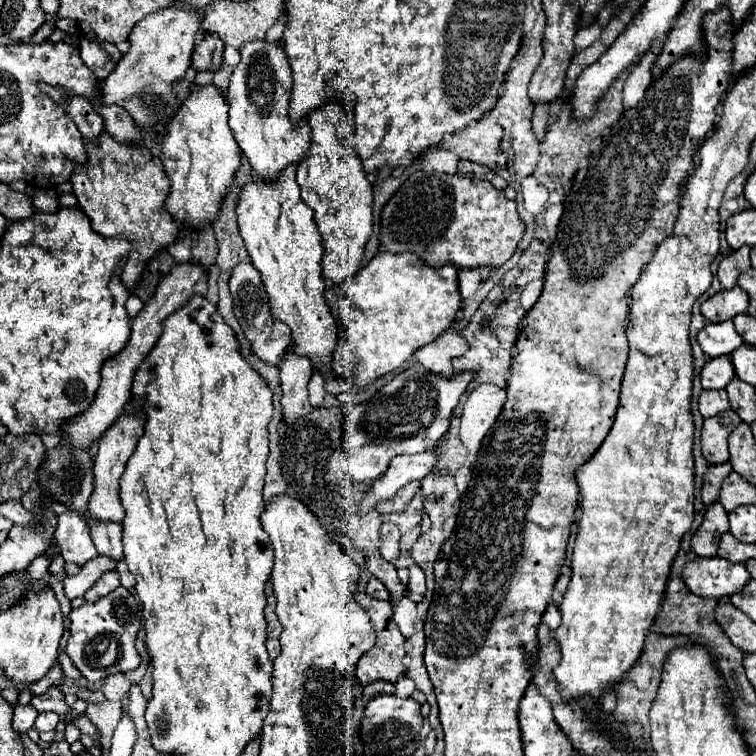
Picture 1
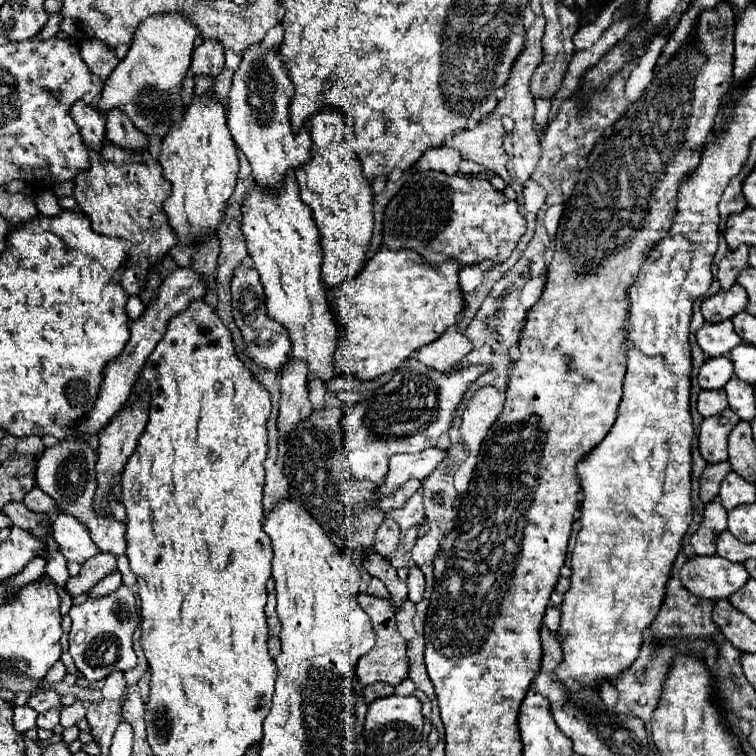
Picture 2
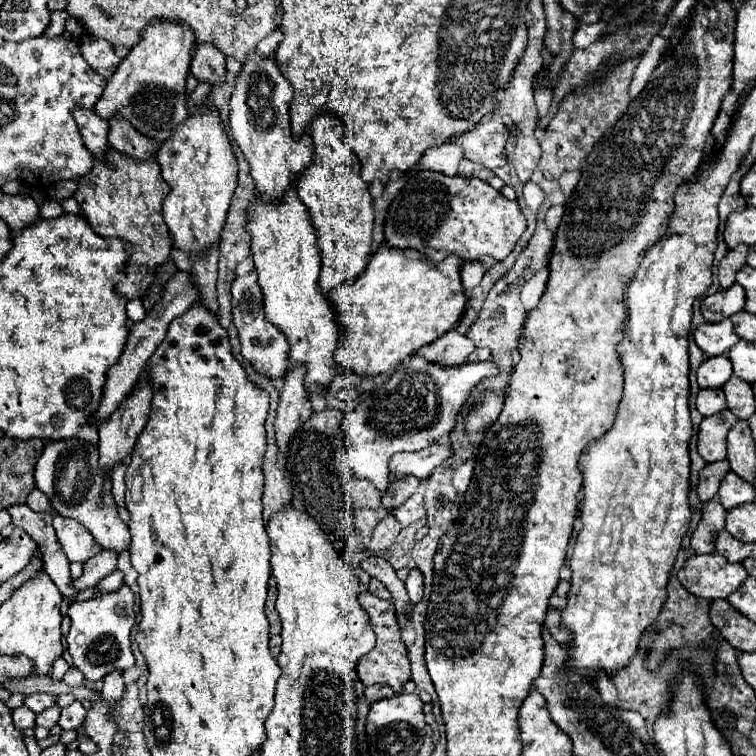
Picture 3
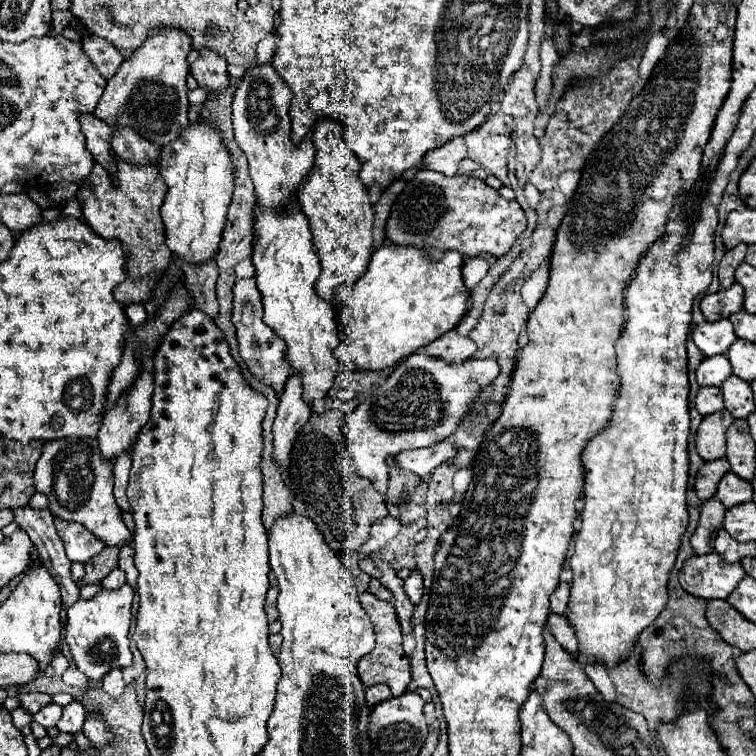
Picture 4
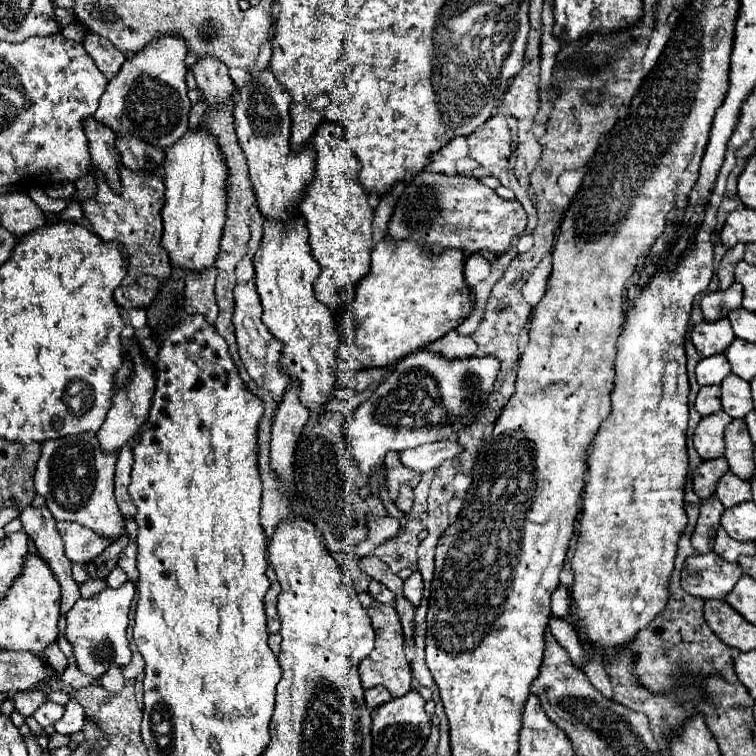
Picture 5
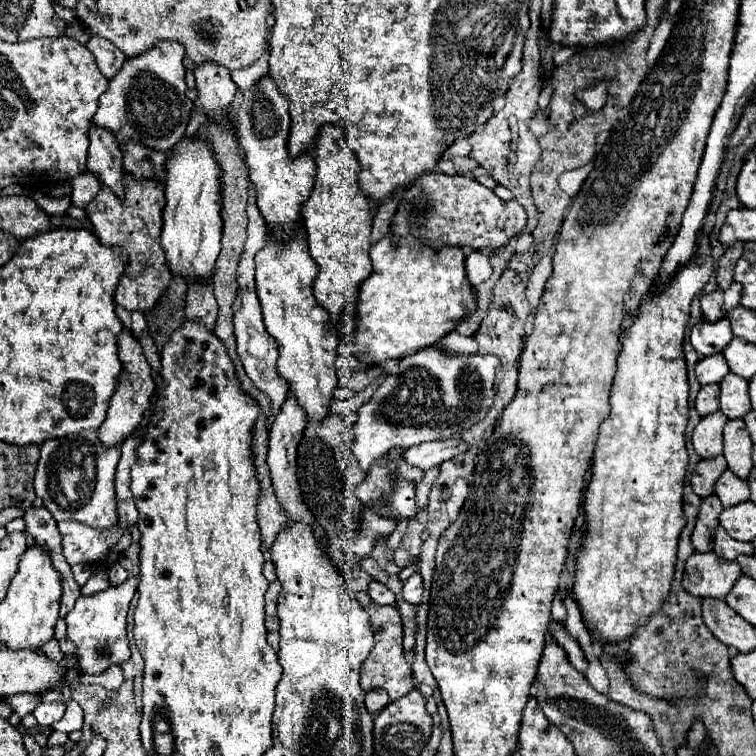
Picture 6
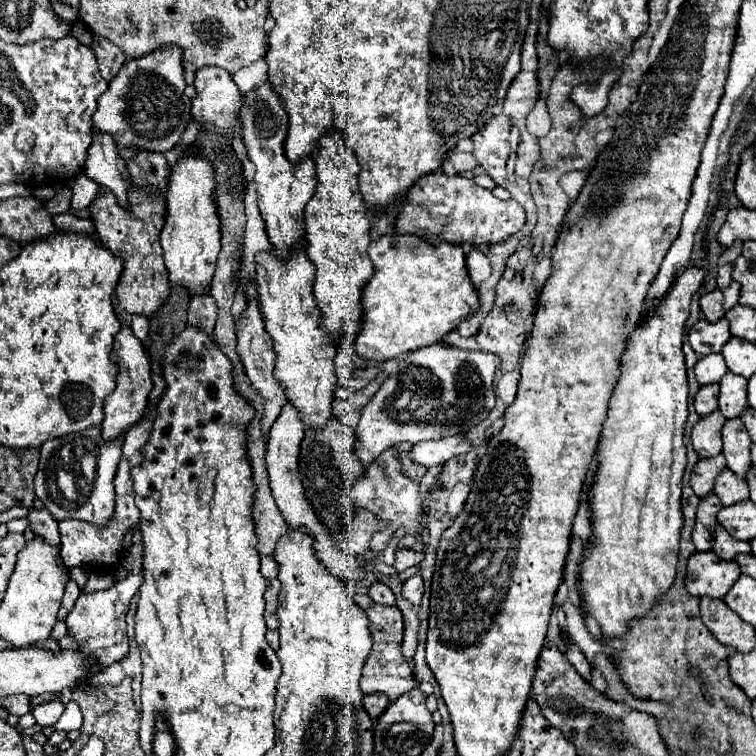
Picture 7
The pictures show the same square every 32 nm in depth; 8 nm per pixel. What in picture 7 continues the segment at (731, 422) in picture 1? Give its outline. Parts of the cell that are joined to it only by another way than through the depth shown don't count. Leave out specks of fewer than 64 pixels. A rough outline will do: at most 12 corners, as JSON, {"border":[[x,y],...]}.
{"border":[[720,410],[700,418],[692,446],[700,458],[722,452]]}

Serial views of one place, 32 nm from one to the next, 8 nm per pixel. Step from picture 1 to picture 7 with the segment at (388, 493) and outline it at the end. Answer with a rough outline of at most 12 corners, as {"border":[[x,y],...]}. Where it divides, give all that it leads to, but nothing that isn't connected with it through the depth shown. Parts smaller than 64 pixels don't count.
{"border":[[464,434],[414,446],[412,460],[430,468],[470,450]]}

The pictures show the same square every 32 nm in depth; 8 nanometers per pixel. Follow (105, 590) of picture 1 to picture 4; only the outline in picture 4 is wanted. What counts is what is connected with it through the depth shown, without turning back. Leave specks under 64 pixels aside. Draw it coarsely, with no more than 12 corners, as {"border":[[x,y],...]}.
{"border":[[110,572],[102,580],[104,588],[116,590],[126,582],[124,572]]}

